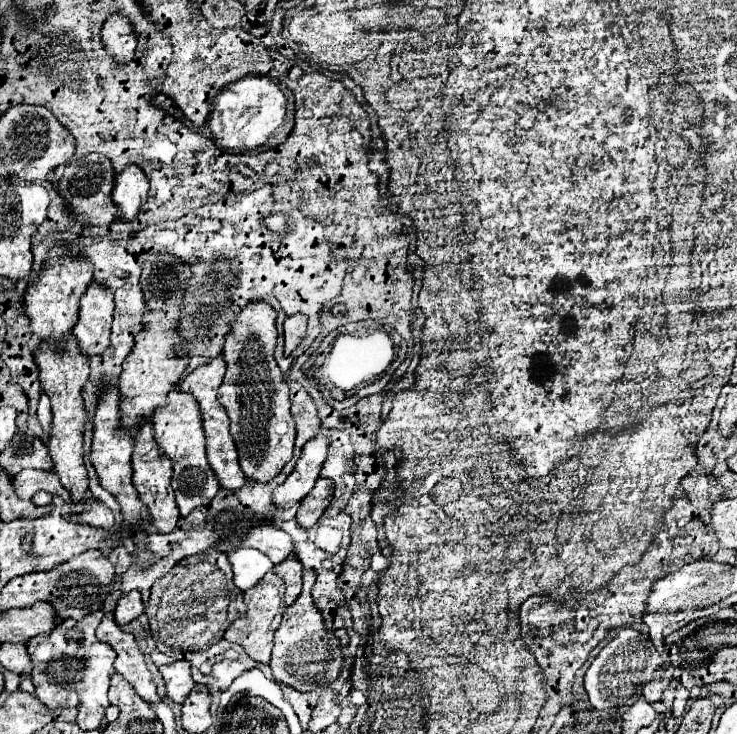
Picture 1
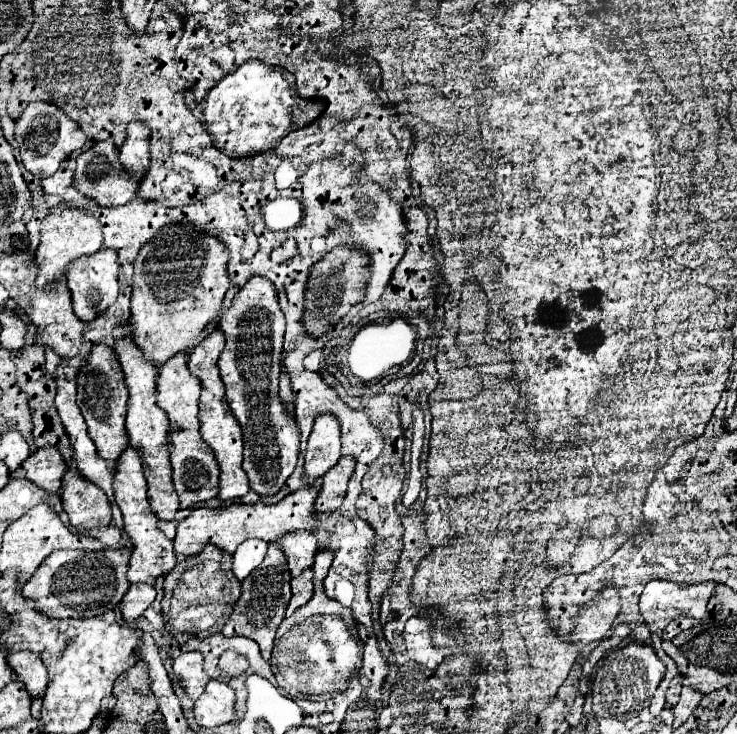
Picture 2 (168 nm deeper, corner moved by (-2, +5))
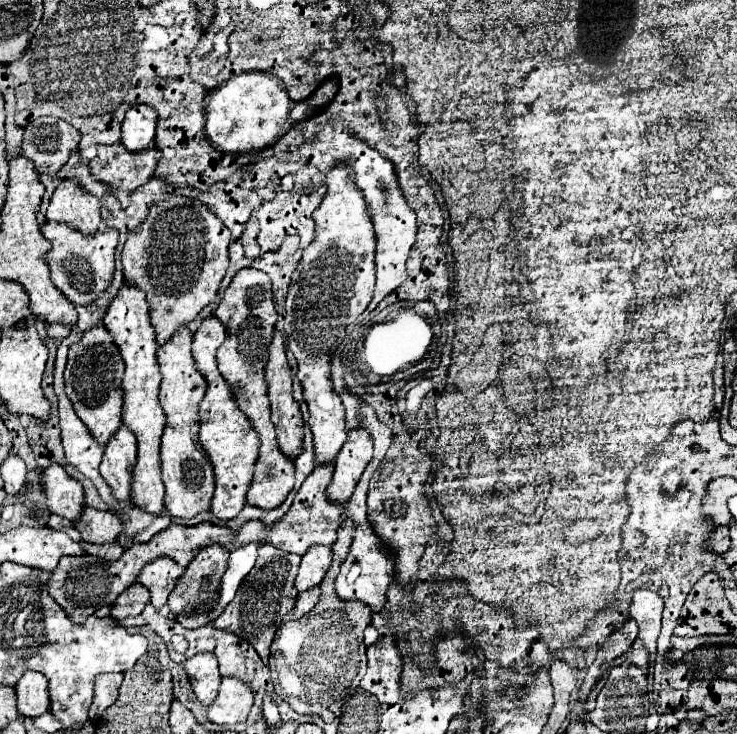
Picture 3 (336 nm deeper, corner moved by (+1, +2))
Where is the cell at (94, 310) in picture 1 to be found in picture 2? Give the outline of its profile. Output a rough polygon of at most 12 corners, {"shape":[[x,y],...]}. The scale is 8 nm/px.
{"shape":[[112,248],[72,262],[74,314],[90,324],[118,298]]}

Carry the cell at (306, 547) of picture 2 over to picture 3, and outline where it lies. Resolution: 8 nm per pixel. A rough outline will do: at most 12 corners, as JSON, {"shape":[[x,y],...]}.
{"shape":[[311,547],[295,581],[307,591],[323,581],[333,561],[331,547]]}

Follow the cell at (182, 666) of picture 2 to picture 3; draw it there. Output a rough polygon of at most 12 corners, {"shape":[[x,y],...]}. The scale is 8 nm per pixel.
{"shape":[[197,653],[183,667],[203,705],[219,693],[215,655]]}

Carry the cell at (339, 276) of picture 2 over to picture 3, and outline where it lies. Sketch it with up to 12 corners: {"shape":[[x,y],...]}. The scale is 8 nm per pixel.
{"shape":[[349,165],[325,177],[285,301],[315,461],[341,451],[329,363],[375,287]]}

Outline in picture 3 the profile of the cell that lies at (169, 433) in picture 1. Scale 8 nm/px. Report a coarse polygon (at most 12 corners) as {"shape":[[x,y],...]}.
{"shape":[[189,327],[157,349],[167,415],[161,473],[171,517],[209,509],[213,465],[197,439],[207,381]]}

